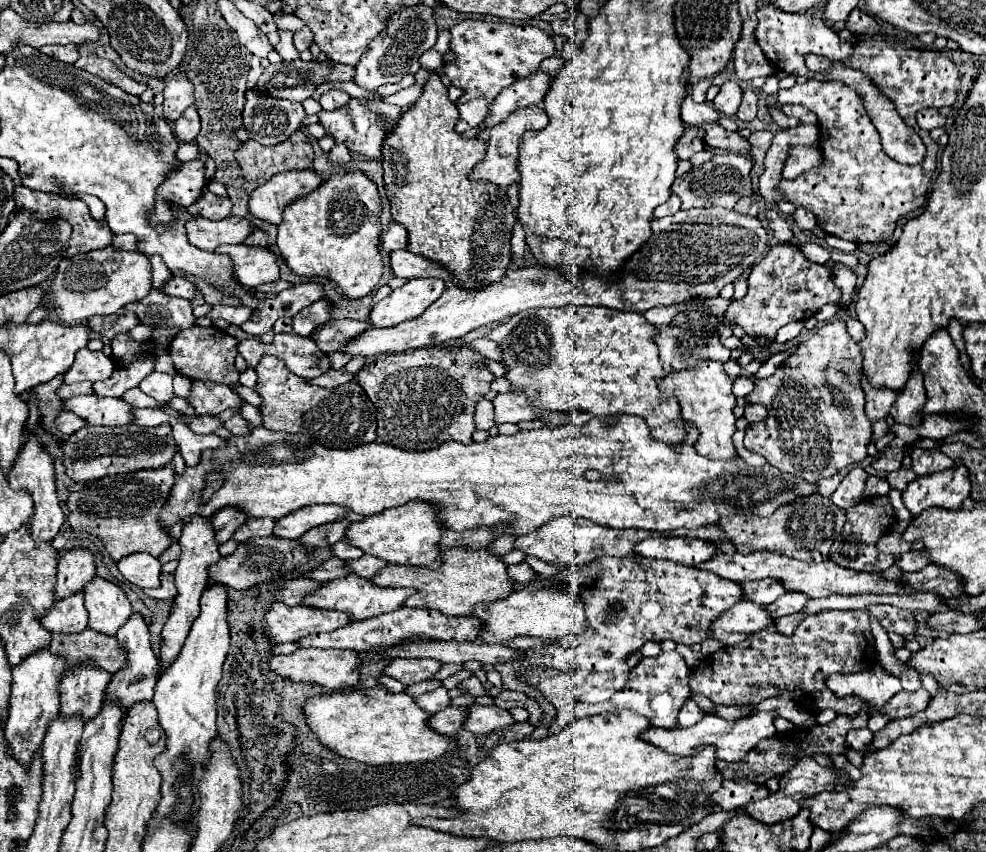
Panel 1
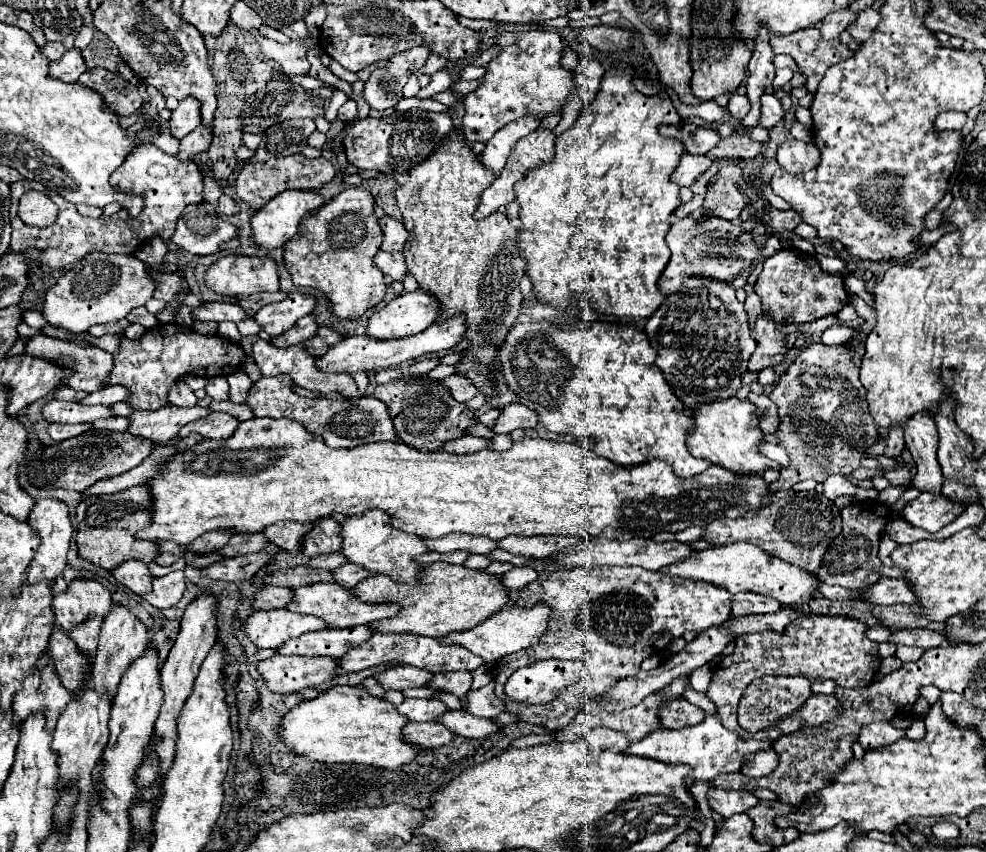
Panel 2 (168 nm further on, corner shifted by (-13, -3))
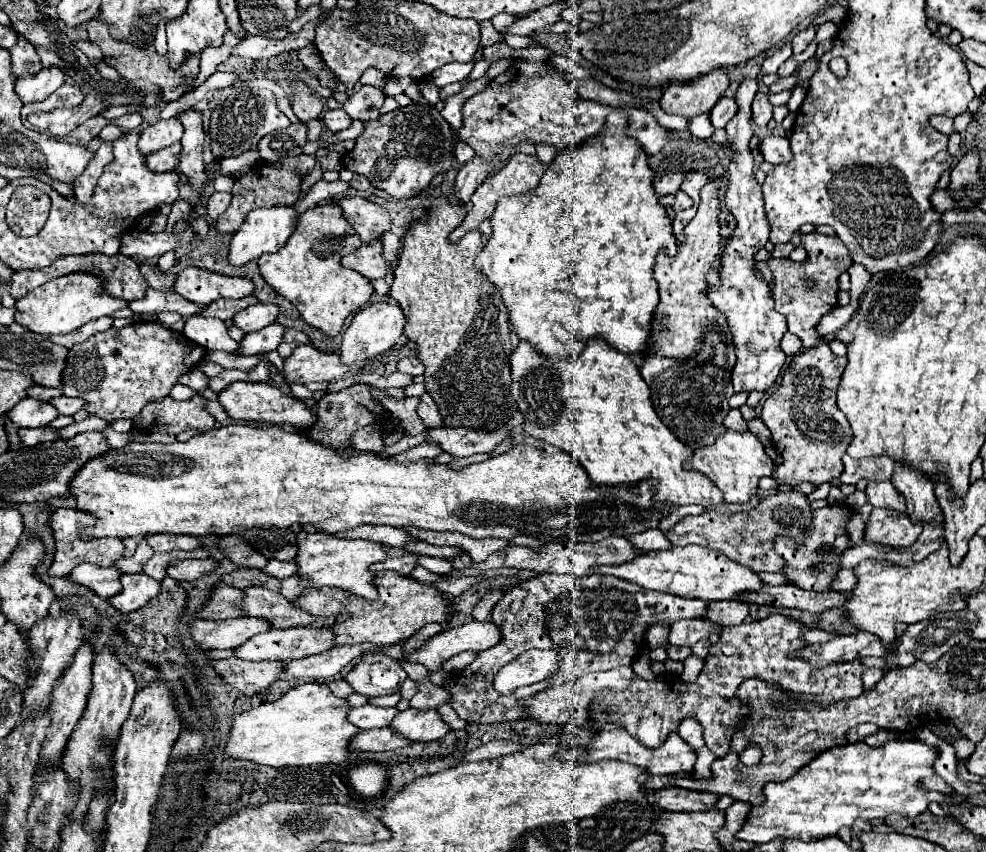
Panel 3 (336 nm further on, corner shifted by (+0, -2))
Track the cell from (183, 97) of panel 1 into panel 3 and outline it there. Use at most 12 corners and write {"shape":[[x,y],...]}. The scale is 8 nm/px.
{"shape":[[178,118],[160,120],[142,130],[144,156],[178,144],[184,126]]}

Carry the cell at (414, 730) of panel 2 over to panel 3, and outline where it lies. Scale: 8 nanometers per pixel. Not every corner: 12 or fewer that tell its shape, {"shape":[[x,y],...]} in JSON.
{"shape":[[392,728],[364,730],[352,736],[352,752],[384,752],[410,740]]}

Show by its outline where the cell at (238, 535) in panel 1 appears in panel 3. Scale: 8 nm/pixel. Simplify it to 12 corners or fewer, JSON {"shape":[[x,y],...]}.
{"shape":[[206,550],[156,552],[142,568],[154,580],[166,576],[172,560],[206,558]]}

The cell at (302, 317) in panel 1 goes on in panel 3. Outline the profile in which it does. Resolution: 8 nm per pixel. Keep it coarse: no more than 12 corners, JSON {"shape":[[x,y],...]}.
{"shape":[[270,324],[250,332],[236,354],[272,352],[282,342],[284,326]]}

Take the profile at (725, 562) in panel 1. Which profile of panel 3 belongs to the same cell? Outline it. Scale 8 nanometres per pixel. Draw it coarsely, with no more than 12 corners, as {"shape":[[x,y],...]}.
{"shape":[[700,546],[592,568],[706,602],[762,588],[750,568]]}

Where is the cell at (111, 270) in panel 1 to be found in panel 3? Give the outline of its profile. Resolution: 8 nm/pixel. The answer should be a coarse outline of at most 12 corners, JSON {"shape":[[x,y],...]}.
{"shape":[[92,274],[54,278],[16,300],[14,322],[68,334],[126,308]]}

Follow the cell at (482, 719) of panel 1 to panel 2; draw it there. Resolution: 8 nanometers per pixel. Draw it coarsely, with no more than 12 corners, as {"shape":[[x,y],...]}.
{"shape":[[465,709],[447,711],[441,721],[449,731],[479,739],[501,727]]}

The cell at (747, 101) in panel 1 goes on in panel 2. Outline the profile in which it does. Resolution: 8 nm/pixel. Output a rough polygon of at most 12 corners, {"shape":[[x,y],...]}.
{"shape":[[775,95],[761,97],[759,125],[775,127],[783,117]]}

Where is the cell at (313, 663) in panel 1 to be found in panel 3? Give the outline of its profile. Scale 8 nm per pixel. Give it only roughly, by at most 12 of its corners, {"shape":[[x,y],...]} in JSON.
{"shape":[[238,658],[212,662],[226,684],[246,696],[282,678],[284,662]]}

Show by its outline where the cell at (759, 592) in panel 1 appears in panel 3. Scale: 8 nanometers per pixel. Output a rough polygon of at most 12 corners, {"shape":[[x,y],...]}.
{"shape":[[710,602],[706,618],[718,626],[736,626],[748,618],[748,604]]}

